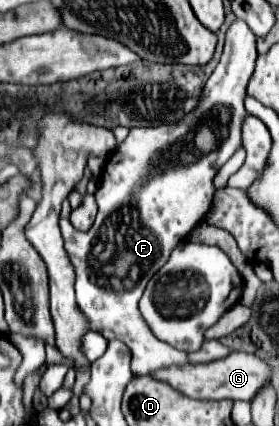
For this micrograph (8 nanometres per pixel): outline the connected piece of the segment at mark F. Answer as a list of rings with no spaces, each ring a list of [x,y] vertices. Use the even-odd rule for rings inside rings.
[[[235,19],[226,32],[223,47],[223,55],[207,79],[199,105],[187,113],[181,121],[161,125],[161,127],[137,127],[131,129],[127,139],[119,145],[119,153],[115,153],[103,171],[99,189],[94,194],[99,205],[99,213],[95,219],[95,225],[91,229],[101,229],[99,233],[81,233],[75,231],[69,223],[69,219],[59,219],[61,235],[65,241],[65,251],[69,253],[69,259],[75,267],[75,293],[77,293],[77,307],[81,313],[89,319],[89,329],[101,333],[105,339],[119,337],[127,343],[127,347],[133,353],[131,371],[135,375],[149,375],[153,371],[165,369],[165,367],[183,367],[189,365],[187,353],[159,341],[153,337],[151,329],[143,321],[139,313],[139,299],[143,295],[143,289],[147,281],[163,267],[171,251],[179,241],[183,241],[189,231],[201,221],[201,217],[207,213],[213,201],[213,179],[217,171],[223,167],[223,163],[241,147],[241,127],[247,117],[247,111],[243,107],[243,99],[247,95],[247,83],[255,69],[255,33],[247,27],[247,23]],[[113,229],[125,229],[125,233],[119,237],[103,237],[105,231]]]

